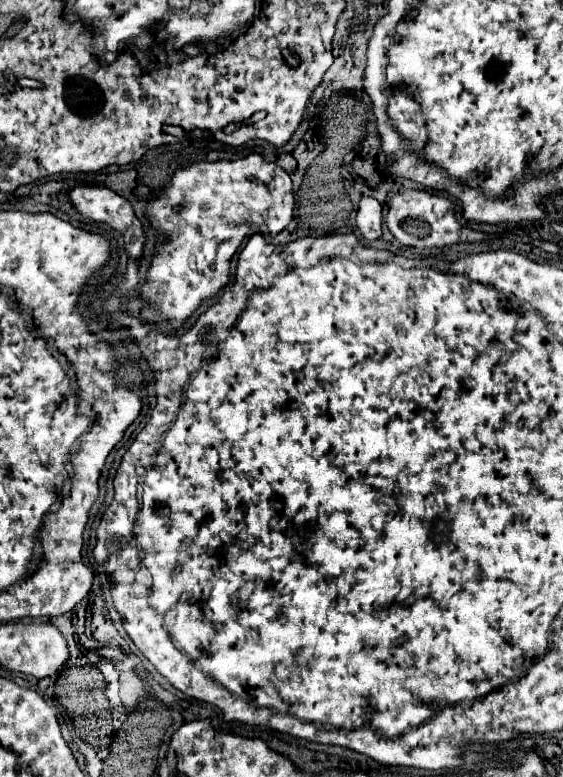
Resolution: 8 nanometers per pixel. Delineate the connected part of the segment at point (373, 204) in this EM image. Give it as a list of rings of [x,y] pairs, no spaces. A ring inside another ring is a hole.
[[[362,198],[360,208],[358,208],[358,216],[356,216],[356,224],[368,242],[380,238],[382,224],[384,224],[382,204],[376,198]]]

